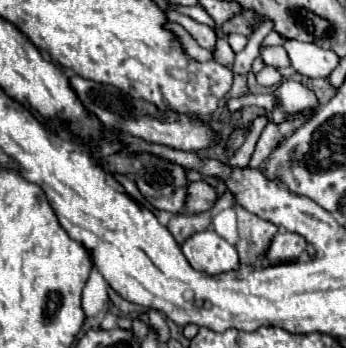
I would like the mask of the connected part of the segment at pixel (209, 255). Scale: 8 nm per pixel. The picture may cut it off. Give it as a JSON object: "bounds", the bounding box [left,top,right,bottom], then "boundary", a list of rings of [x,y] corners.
{"bounds":[182,230,238,274],"boundary":[[[202,230],[192,234],[182,252],[194,270],[206,274],[222,274],[238,268],[238,252],[232,244],[220,238],[214,230]]]}

